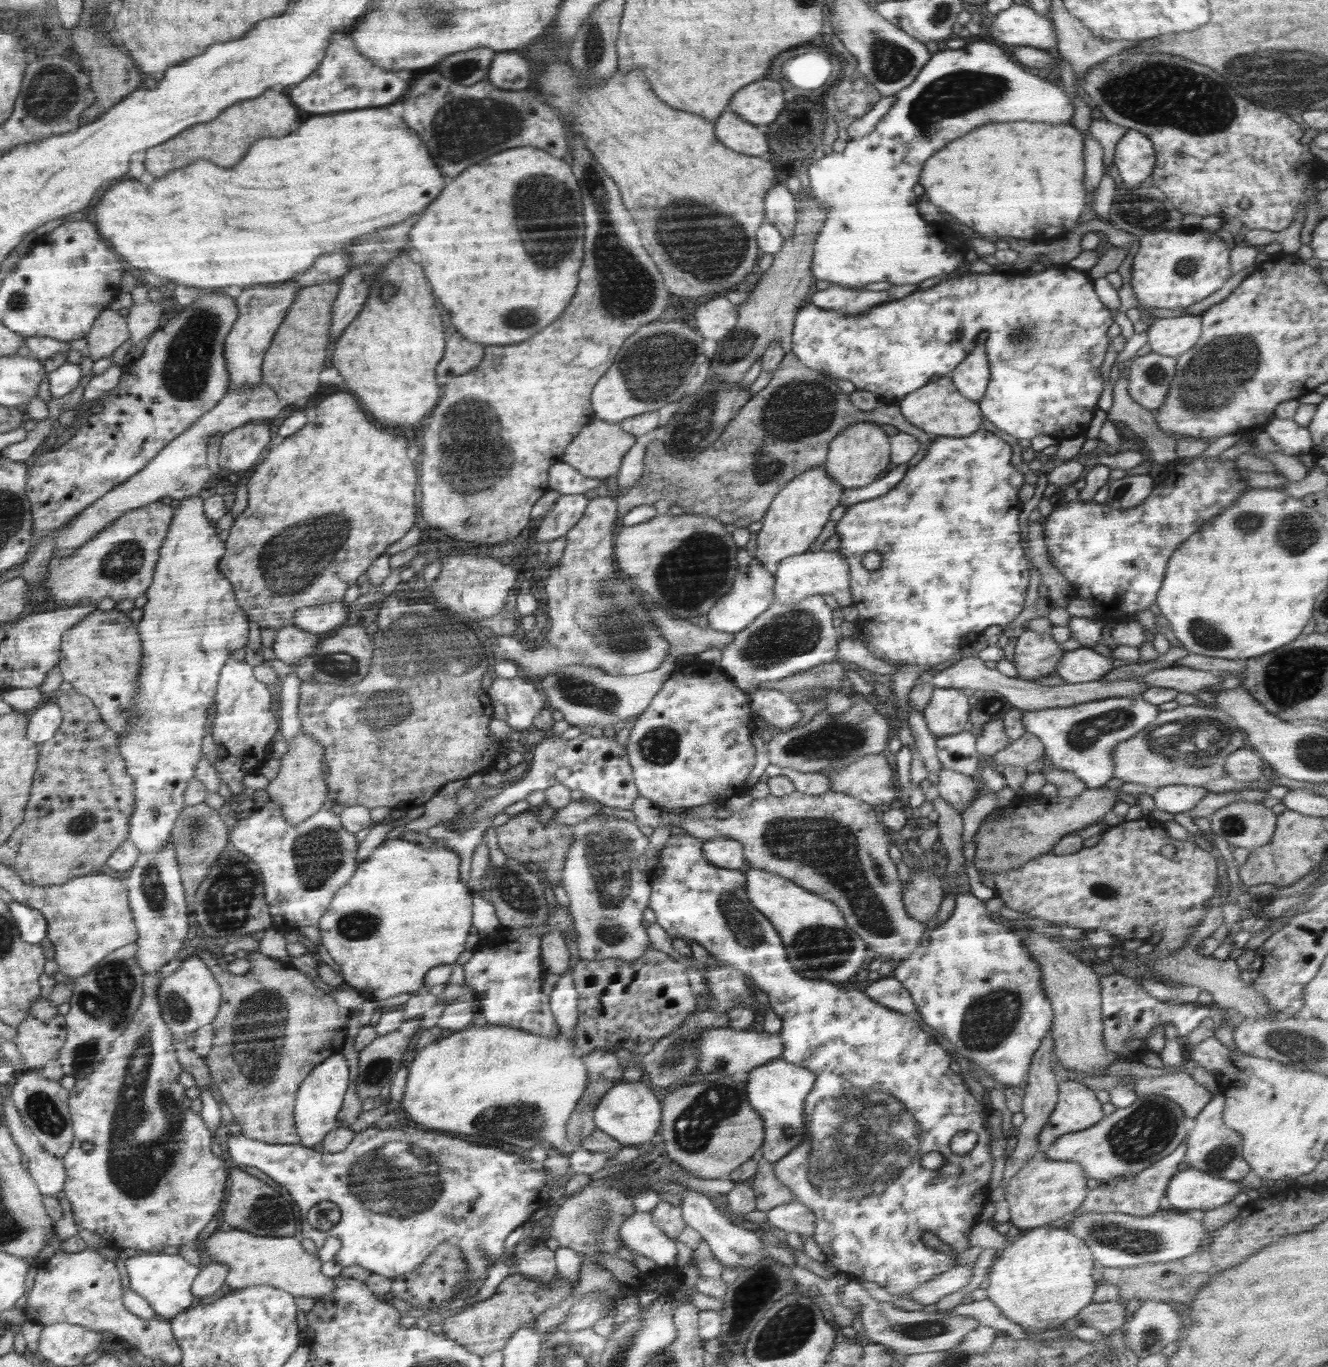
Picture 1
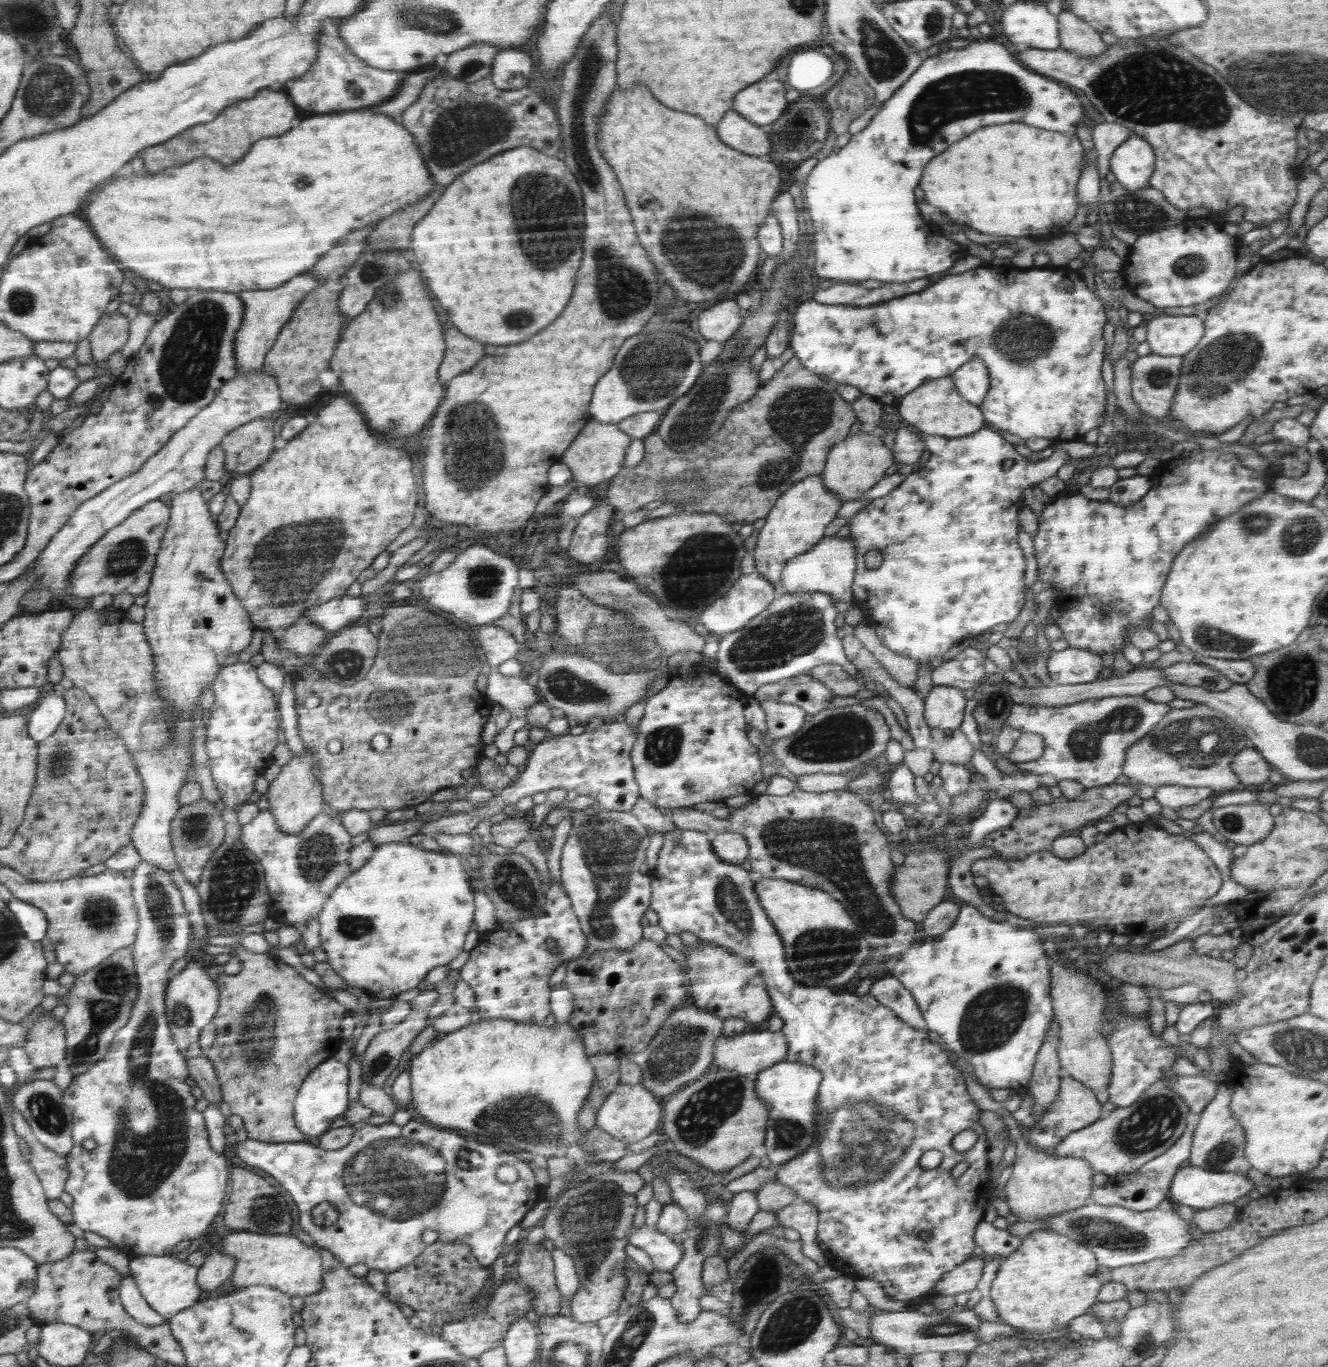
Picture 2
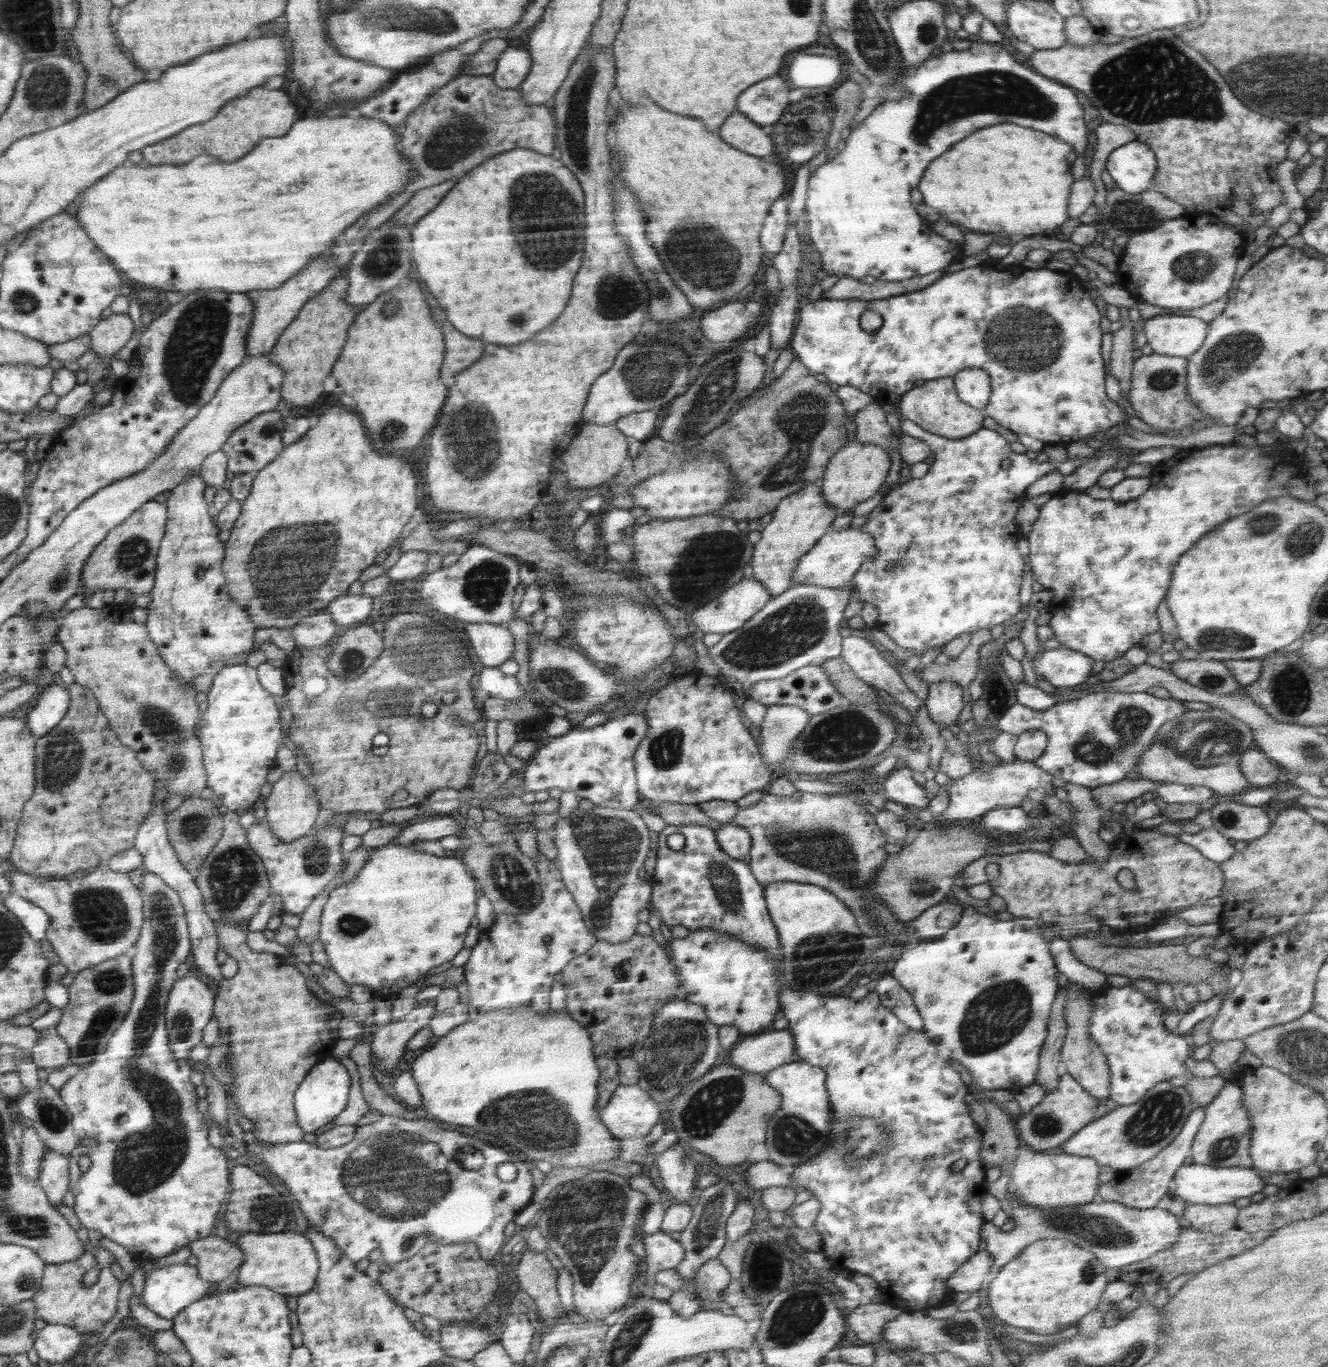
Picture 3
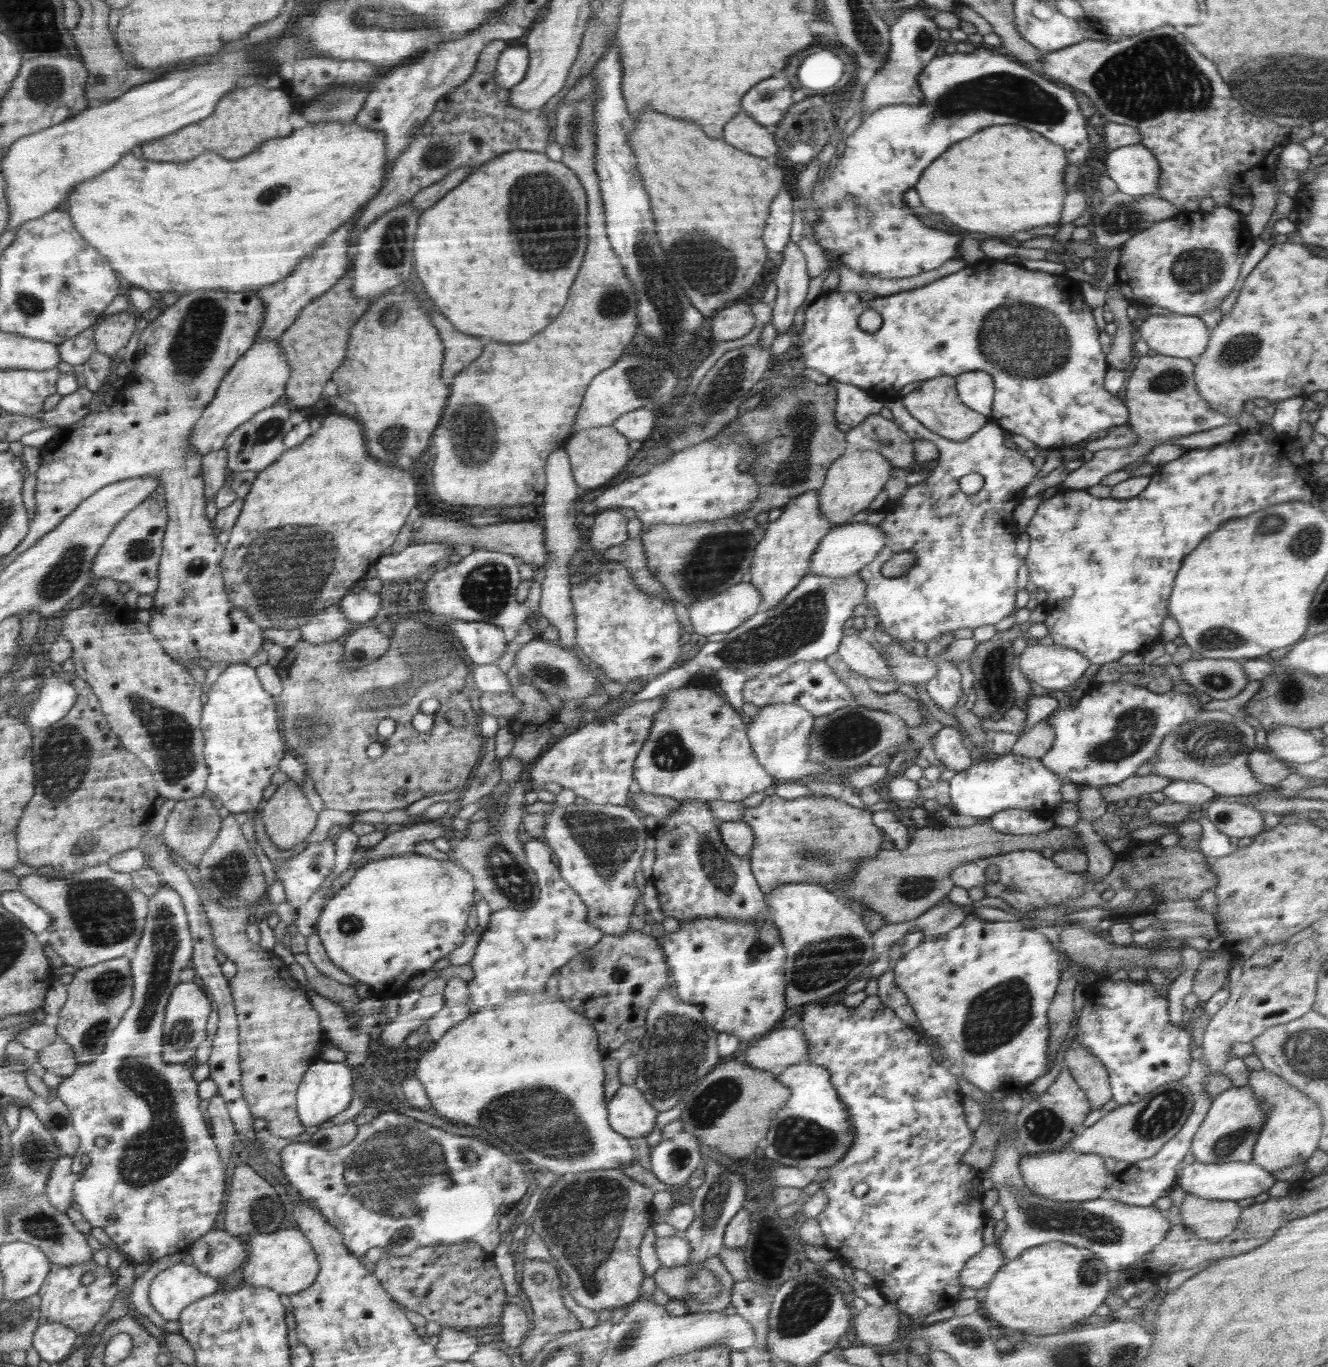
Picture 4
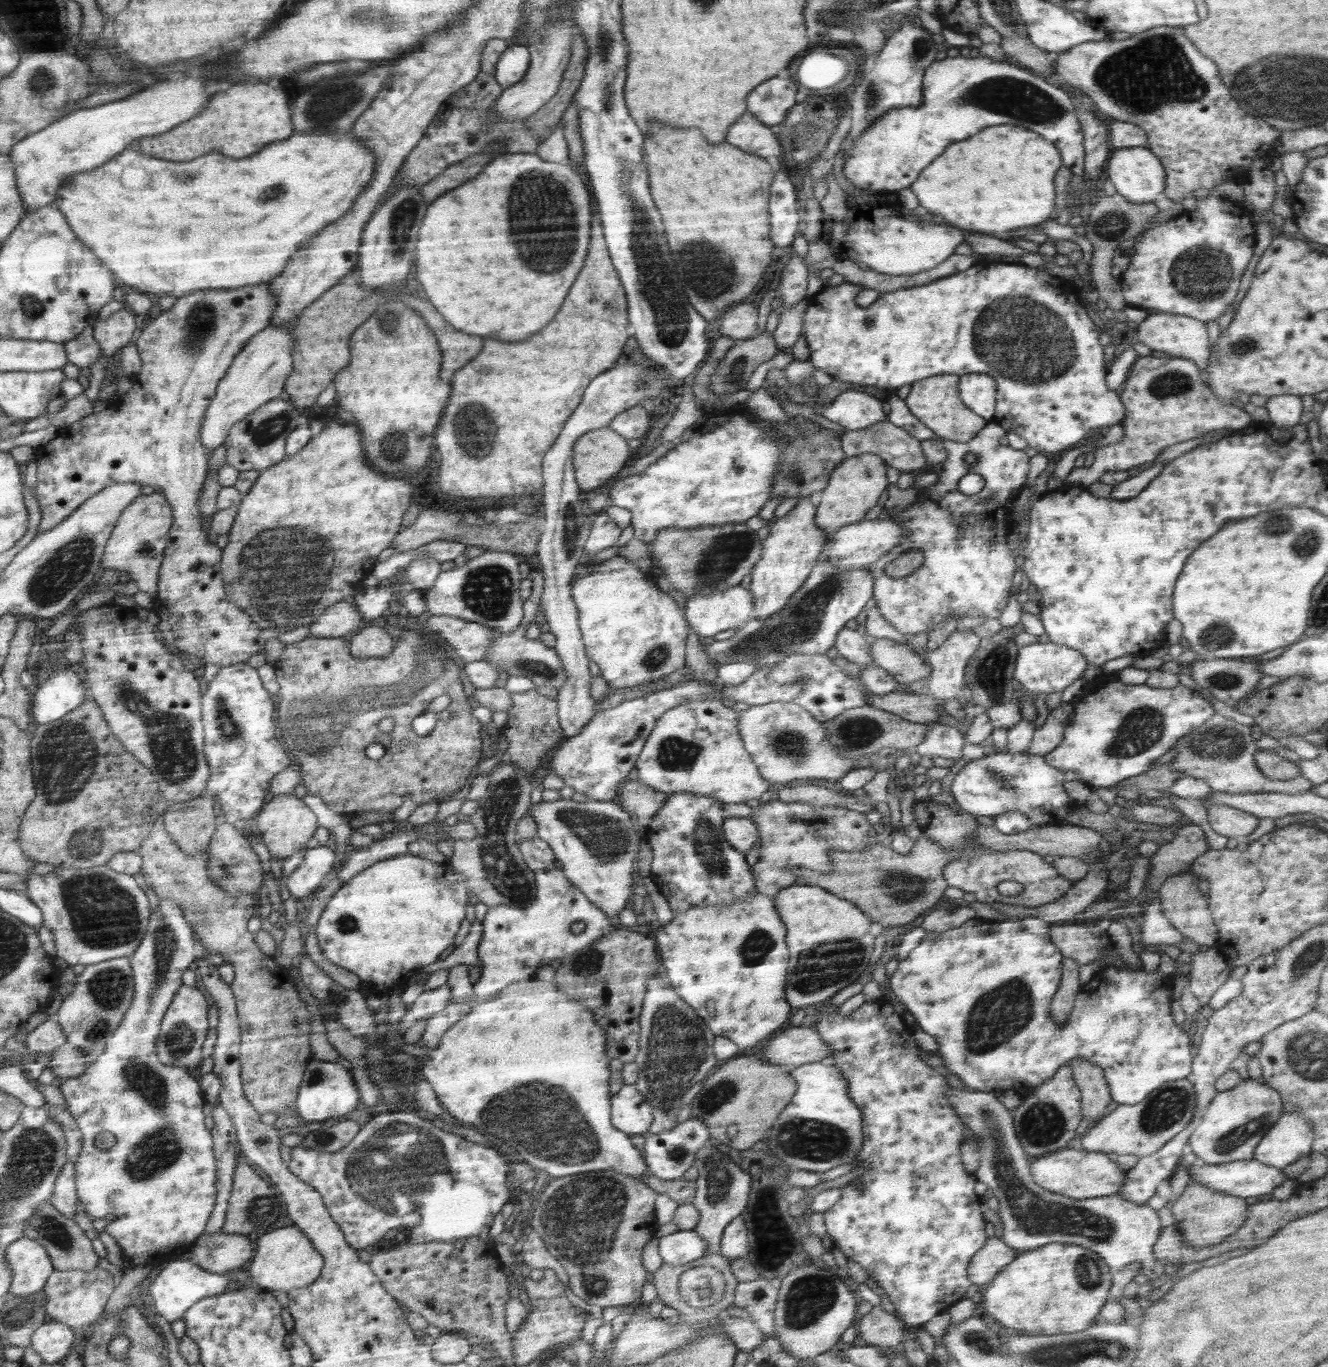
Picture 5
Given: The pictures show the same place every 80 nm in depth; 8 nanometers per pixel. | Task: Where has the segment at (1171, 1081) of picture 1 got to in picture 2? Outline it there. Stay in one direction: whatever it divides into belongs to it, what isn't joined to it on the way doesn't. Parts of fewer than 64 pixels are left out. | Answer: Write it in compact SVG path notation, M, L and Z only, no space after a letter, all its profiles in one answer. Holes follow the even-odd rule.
M1200 1075L1172 1076L1162 1080L1180 1099L1184 1099L1190 1114L1200 1114L1218 1092L1218 1083Z

